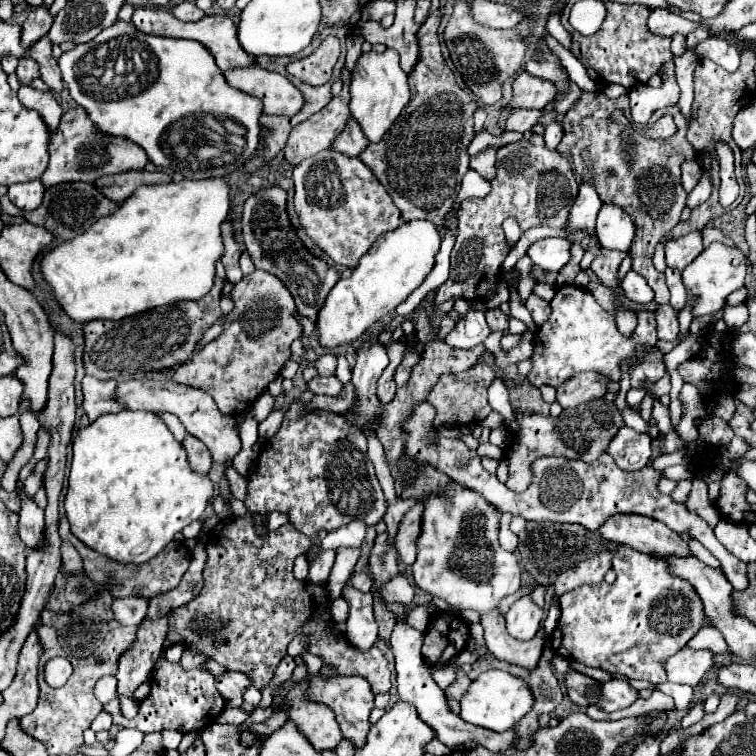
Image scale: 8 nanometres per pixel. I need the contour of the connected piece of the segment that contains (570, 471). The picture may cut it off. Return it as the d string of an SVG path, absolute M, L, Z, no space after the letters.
M427 403L417 405L413 417L403 423L403 427L409 431L407 439L407 455L419 457L421 461L433 465L435 469L449 475L453 481L459 481L459 485L467 485L467 489L475 489L477 493L483 493L487 501L491 501L499 511L519 515L529 521L557 521L557 523L579 523L587 529L599 529L607 517L615 513L639 513L657 521L663 521L669 529L683 533L689 531L693 539L701 541L719 561L723 567L725 577L733 585L733 589L747 589L747 565L739 561L735 555L731 555L713 535L713 529L697 515L689 513L681 503L675 503L669 495L661 495L657 491L657 481L661 477L659 471L633 471L627 473L615 465L615 461L607 455L601 455L593 463L585 463L579 459L561 459L561 457L539 457L535 465L531 465L533 481L523 493L515 493L507 489L505 483L497 479L497 475L491 475L483 469L479 463L479 455L471 451L463 441L439 437L435 445L429 445L429 435L435 431L433 427L435 409Z

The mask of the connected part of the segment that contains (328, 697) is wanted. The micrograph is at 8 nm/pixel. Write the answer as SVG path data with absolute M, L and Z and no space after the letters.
M335 675L329 679L311 679L307 687L309 687L307 697L311 697L311 701L319 701L319 703L327 705L329 709L333 709L343 737L351 739L355 743L355 747L361 747L365 743L367 731L371 727L371 723L369 723L369 713L373 709L371 685L359 675L349 675L349 677Z

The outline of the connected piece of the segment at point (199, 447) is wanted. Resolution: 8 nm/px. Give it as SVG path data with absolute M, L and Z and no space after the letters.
M189 433L185 435L183 439L183 447L189 455L189 463L191 463L191 469L197 471L197 473L209 473L211 469L211 455L209 455L209 449L203 445L203 441L199 441L197 437L191 437Z

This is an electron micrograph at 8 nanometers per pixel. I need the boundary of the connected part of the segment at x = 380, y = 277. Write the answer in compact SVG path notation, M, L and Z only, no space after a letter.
M407 221L391 233L383 233L363 255L349 279L339 279L327 295L317 317L319 341L323 347L337 347L357 341L377 319L407 299L433 271L441 247L441 233L429 221Z

